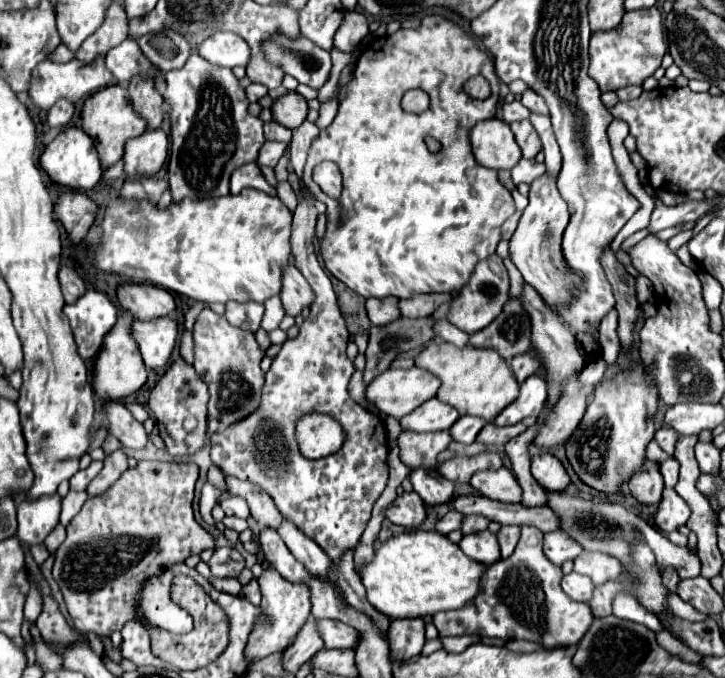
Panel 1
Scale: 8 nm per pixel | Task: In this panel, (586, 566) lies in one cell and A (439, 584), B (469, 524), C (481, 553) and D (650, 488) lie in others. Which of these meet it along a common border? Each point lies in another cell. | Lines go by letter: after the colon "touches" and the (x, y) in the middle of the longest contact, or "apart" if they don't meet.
A: apart
B: apart
C: apart
D: apart

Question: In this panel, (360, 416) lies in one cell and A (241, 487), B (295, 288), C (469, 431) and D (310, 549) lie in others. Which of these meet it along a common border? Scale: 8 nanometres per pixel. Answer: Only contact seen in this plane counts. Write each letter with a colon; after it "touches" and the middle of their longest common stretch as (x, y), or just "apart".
A: touches (261, 488)
B: touches (307, 282)
C: apart
D: touches (308, 536)

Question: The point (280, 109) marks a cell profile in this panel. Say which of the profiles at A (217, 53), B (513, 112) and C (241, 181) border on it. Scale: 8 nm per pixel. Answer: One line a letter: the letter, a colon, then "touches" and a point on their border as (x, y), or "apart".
A: apart
B: apart
C: apart

